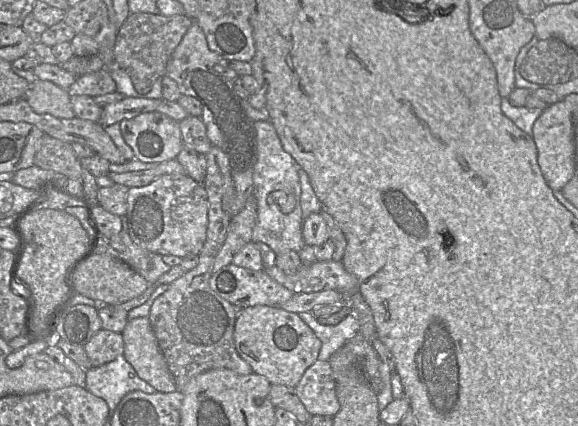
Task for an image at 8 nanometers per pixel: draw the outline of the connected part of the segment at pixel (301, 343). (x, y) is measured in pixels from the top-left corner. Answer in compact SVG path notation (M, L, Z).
M249 306L237 315L234 326L234 343L240 357L252 368L253 372L264 376L271 385L280 384L294 388L306 369L318 360L321 341L313 330L296 313L279 306Z

